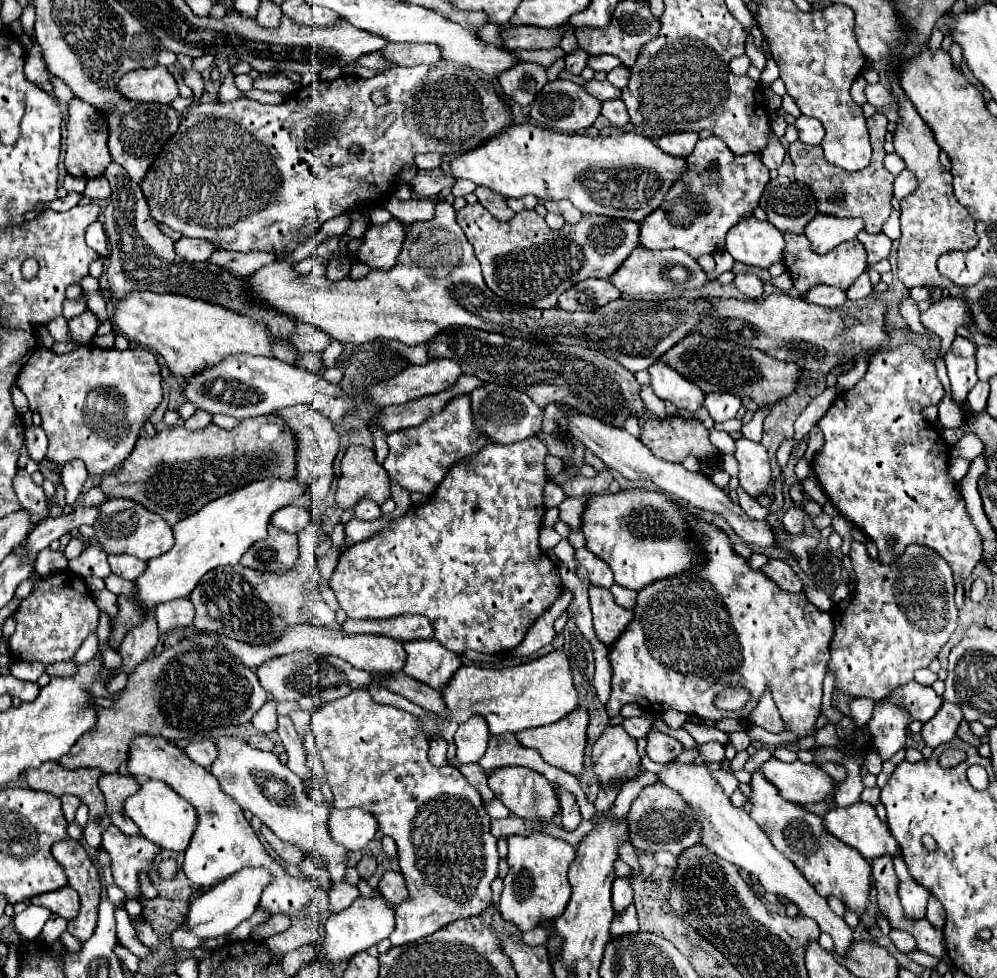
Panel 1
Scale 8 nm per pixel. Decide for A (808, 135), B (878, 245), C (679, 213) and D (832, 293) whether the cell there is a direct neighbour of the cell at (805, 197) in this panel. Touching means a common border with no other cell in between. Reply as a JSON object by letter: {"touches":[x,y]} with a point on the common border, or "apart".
{"A":"apart","B":"apart","C":{"touches":[763,192]},"D":"apart"}

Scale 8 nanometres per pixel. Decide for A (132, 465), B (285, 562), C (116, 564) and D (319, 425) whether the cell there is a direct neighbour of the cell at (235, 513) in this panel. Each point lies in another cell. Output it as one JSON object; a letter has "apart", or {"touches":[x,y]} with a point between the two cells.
{"A":{"touches":[233,491]},"B":{"touches":[256,541]},"C":{"touches":[143,571]},"D":{"touches":[301,483]}}

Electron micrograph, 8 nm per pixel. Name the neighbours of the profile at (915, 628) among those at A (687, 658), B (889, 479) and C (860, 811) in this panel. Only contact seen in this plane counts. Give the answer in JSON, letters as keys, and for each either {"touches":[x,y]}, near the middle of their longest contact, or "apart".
{"A":{"touches":[830,641]},"B":{"touches":[925,547]},"C":"apart"}

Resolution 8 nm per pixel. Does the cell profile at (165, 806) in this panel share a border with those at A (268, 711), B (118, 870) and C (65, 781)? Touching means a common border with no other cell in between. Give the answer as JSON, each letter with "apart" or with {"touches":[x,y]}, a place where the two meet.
{"A":"apart","B":{"touches":[151,841]},"C":"apart"}

